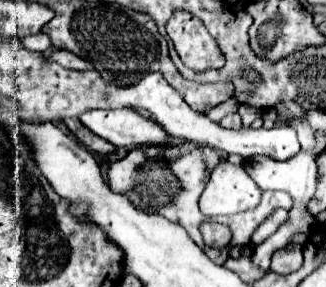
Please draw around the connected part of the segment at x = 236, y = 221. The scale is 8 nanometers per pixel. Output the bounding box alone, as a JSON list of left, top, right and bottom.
[219,191,293,246]

